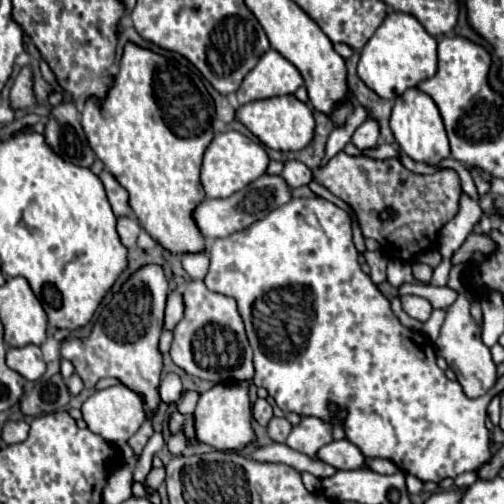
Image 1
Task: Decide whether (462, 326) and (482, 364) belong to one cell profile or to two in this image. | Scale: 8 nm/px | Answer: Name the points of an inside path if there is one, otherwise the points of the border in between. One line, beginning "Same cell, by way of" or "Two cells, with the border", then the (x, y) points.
Same cell, by way of (468, 344)

